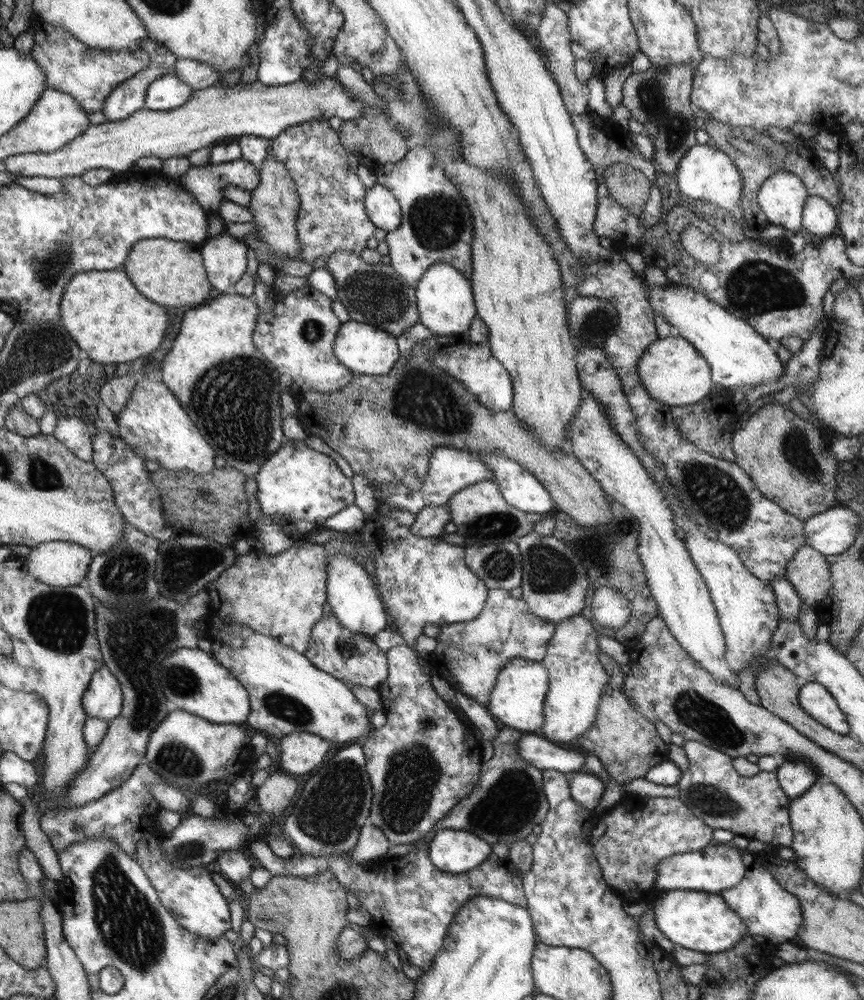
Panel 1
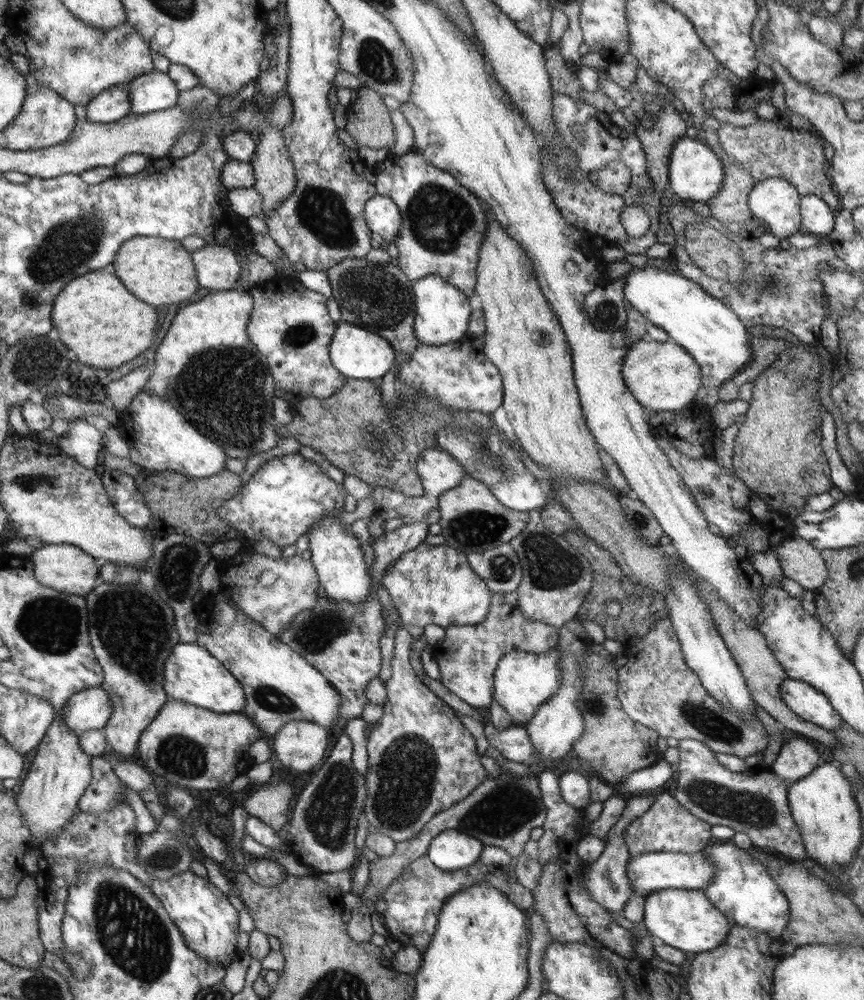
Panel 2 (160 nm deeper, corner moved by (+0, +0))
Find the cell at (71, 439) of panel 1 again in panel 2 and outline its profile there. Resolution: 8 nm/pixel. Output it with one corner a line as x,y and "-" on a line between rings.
82,418
70,420
69,428
68,433
58,436
59,447
86,468
98,468
105,434

